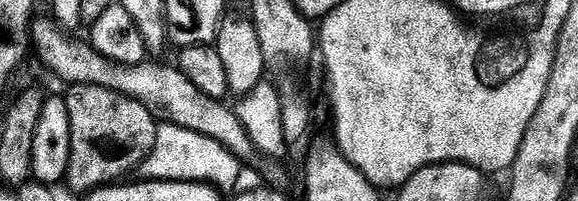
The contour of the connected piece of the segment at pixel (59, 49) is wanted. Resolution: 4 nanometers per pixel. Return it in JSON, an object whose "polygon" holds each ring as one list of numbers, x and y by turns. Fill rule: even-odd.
{"polygon":[[38,17,31,27,31,46,41,57,41,62,53,74,58,74,65,84,74,86,98,86,114,90,124,96,133,98,144,109,150,110,153,117,162,123,179,125,191,132,197,132,202,136,210,137,218,141,223,148,227,148,239,158,242,163,248,164,253,157,258,157,259,151,244,130,243,124,237,118,236,109,225,107,226,103,219,98,206,96,199,92,187,76,173,64,170,66,159,66,158,61,146,60,133,66,121,65,112,62,98,54,88,41,76,42,75,37,70,36,54,21,52,17],[141,74,158,74,161,78,173,78,166,86,157,86,149,78,141,78]]}

